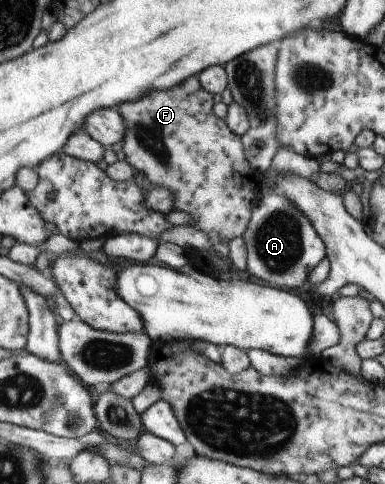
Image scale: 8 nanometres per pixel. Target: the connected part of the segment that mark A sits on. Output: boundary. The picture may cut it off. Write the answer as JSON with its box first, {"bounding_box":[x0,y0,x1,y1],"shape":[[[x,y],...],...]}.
{"bounding_box":[241,195,325,289],"shape":[[[264,195],[258,199],[241,237],[247,252],[244,274],[256,277],[275,289],[308,287],[306,276],[325,256],[324,245],[310,226],[308,217],[284,195]]]}

